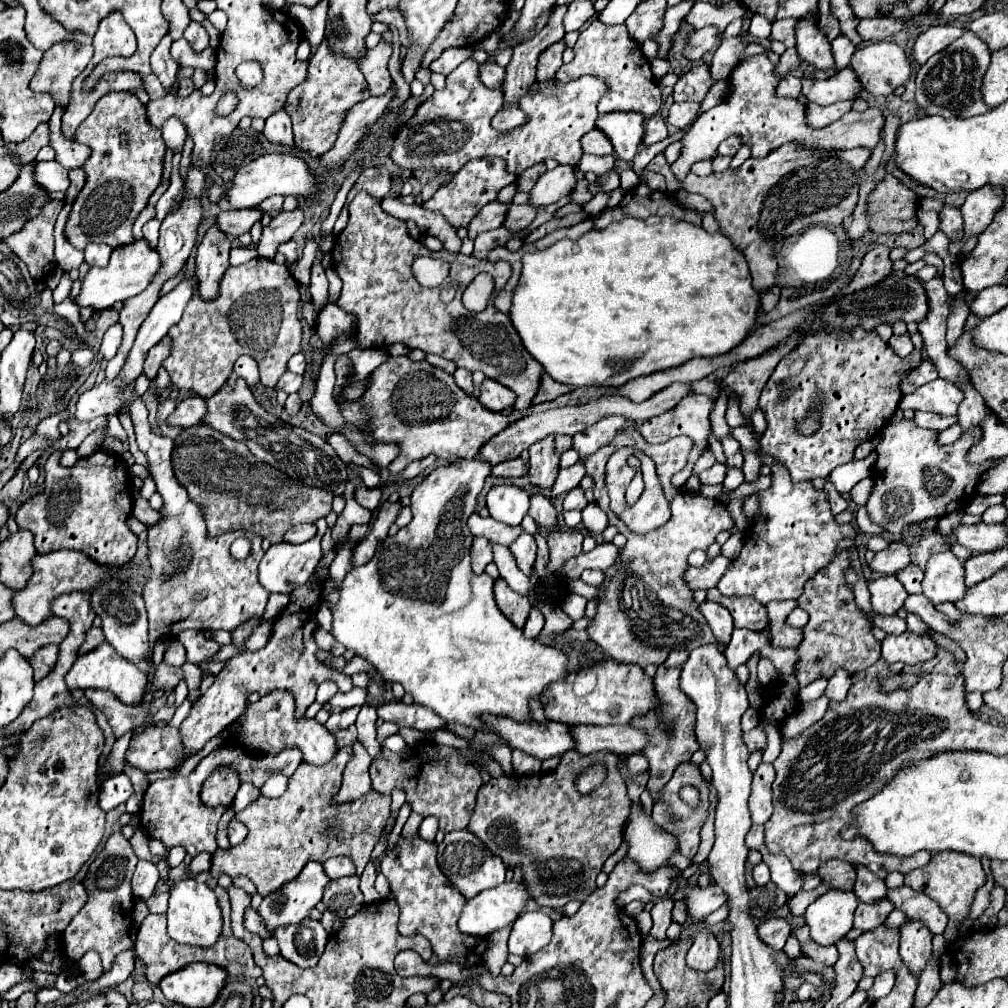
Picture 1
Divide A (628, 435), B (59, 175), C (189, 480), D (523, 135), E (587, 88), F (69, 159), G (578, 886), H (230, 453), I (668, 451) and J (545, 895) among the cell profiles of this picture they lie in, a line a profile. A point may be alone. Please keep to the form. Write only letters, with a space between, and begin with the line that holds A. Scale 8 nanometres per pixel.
A I
B
C H
D E
F
G J

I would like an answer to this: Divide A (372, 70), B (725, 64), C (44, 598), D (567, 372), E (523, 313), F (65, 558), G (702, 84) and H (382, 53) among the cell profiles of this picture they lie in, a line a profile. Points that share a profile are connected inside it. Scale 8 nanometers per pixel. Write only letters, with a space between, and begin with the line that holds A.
A H
B
C F
D E
G

